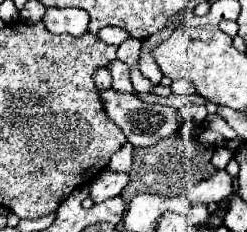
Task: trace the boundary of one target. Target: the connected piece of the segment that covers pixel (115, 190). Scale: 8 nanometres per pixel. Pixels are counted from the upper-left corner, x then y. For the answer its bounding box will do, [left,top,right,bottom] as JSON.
[91,167,129,203]

